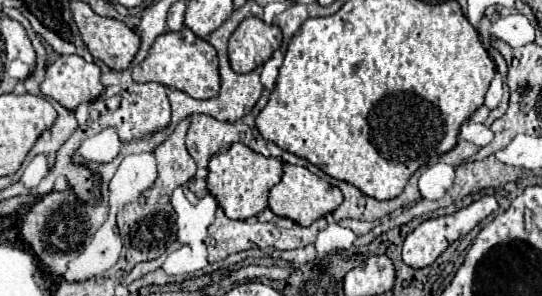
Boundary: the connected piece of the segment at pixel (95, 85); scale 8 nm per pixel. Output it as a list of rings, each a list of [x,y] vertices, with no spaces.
[[[60,56],[46,68],[40,90],[64,108],[74,110],[82,102],[96,100],[104,86],[100,82],[100,68],[94,62],[86,62],[80,56]]]

